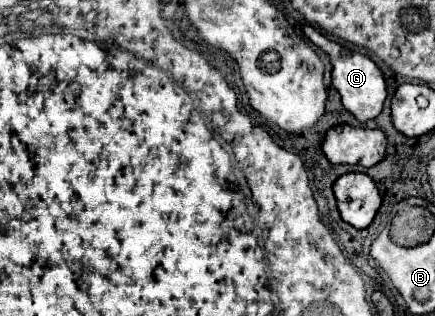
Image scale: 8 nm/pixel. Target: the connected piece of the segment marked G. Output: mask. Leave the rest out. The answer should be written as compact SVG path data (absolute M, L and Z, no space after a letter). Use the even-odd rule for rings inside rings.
M308 24L302 28L302 32L312 44L322 48L330 56L330 62L332 62L332 86L340 92L344 108L350 114L354 114L360 122L376 118L382 112L382 104L386 100L386 82L384 82L382 70L368 56L356 54L356 52L350 52L350 50L342 48L340 44L328 40L324 34L320 34L316 28L312 28Z

